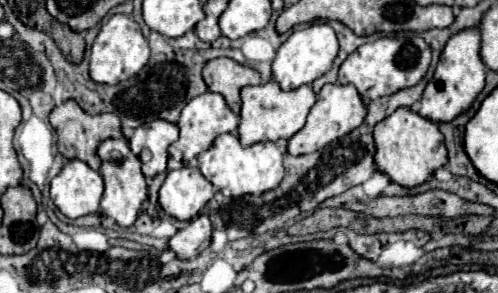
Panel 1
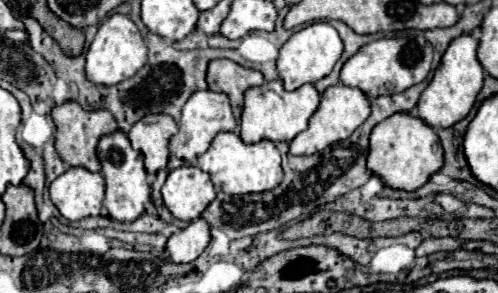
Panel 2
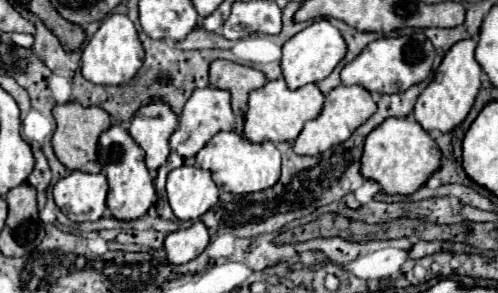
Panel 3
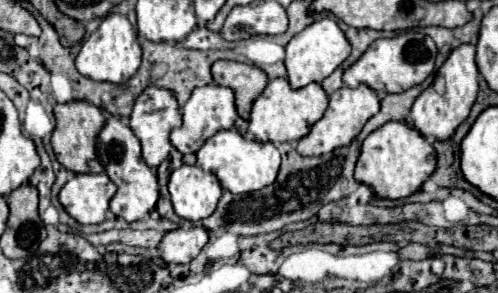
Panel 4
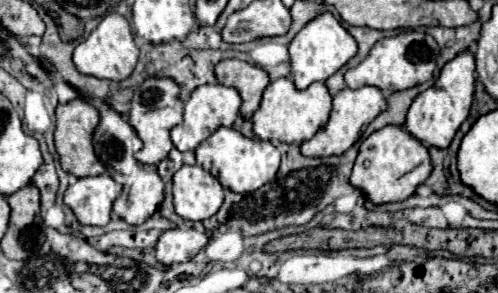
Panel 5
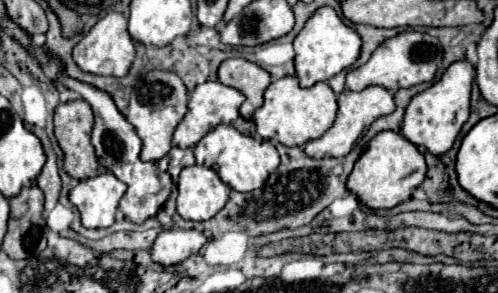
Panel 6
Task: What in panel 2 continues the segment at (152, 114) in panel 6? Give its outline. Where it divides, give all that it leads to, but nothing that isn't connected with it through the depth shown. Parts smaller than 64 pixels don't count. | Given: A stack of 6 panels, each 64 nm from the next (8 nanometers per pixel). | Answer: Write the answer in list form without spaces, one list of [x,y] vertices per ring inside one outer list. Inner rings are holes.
[[[148,114],[132,126],[128,138],[132,148],[144,156],[144,168],[148,174],[156,174],[166,168],[168,142],[176,132],[176,122],[166,114]]]

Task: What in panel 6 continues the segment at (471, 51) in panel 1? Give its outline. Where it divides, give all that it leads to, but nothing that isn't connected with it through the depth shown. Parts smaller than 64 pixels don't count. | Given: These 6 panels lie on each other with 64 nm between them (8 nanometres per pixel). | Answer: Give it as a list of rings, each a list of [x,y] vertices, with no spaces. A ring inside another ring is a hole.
[[[468,60],[452,62],[436,84],[432,84],[428,90],[424,90],[412,98],[412,102],[406,108],[400,132],[412,144],[416,144],[436,156],[448,152],[452,148],[462,124],[468,120],[472,82],[474,82],[474,66]]]

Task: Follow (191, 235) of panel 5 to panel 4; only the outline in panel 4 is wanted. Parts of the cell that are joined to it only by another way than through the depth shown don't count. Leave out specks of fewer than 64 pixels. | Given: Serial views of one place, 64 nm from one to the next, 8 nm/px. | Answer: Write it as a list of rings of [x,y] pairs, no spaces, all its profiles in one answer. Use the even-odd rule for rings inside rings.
[[[202,226],[176,228],[172,232],[166,232],[166,236],[160,242],[162,260],[174,264],[188,264],[192,258],[200,254],[206,242],[208,242],[208,232]]]

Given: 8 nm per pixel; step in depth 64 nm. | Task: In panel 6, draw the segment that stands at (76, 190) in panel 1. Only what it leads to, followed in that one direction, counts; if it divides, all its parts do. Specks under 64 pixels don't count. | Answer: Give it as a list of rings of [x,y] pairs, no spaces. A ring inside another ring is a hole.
[[[112,172],[80,180],[68,194],[68,200],[78,208],[84,228],[108,228],[114,224],[114,214],[126,184]]]

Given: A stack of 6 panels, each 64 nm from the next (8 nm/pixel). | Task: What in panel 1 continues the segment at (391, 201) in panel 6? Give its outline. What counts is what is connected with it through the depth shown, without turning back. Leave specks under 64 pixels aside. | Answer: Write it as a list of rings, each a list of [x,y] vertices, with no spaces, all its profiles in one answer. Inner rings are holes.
[[[398,108],[388,118],[378,122],[374,128],[374,142],[378,170],[388,174],[392,182],[398,182],[400,186],[418,186],[448,162],[448,150],[438,124],[422,118],[410,108]]]

